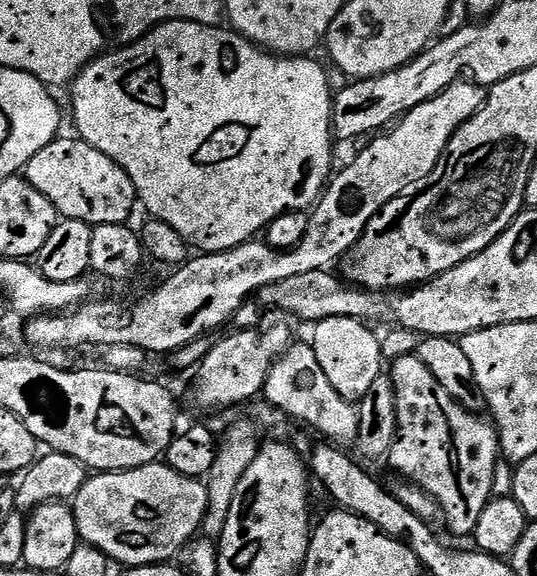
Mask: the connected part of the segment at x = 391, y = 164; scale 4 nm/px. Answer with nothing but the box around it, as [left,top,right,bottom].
[26,79,484,355]

